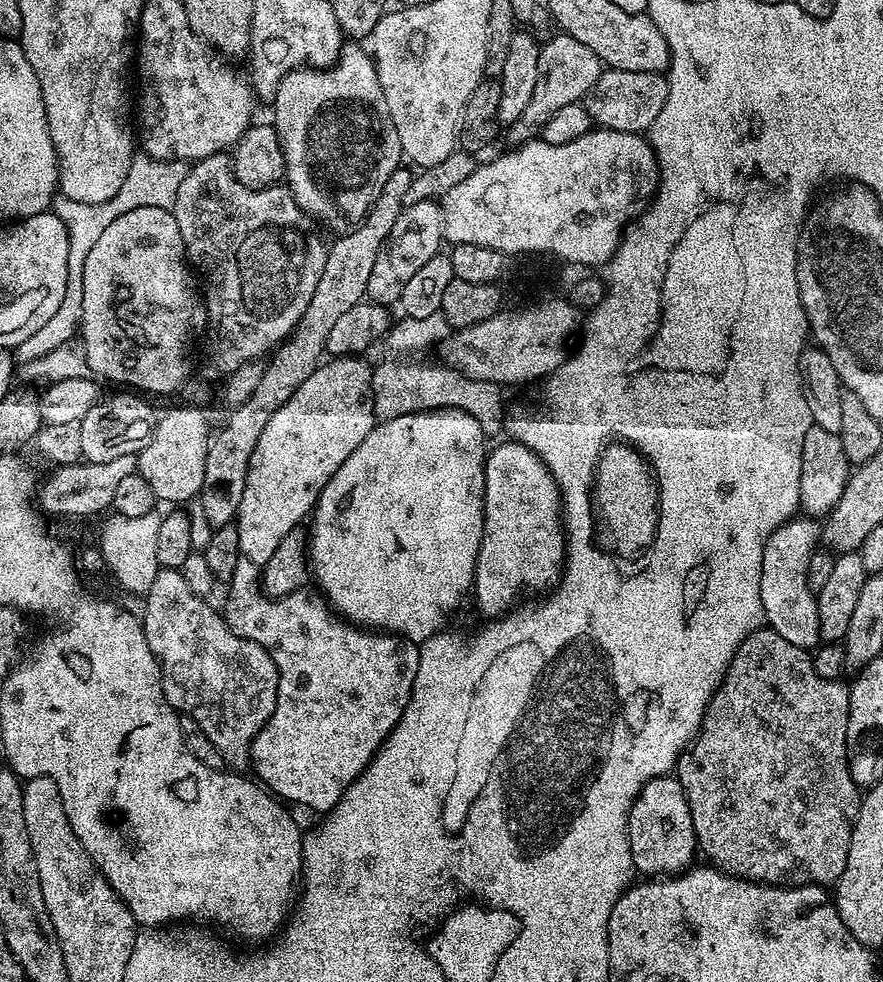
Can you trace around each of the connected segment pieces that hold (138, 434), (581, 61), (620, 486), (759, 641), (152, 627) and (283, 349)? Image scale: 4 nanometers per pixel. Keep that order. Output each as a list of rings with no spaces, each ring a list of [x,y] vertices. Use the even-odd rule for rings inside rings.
[[[120,390],[117,396],[105,395],[98,403],[86,410],[81,422],[81,454],[87,462],[110,462],[113,458],[136,456],[156,429],[157,409],[147,404],[143,395],[132,390]]]
[[[554,34],[549,40],[543,41],[538,54],[538,86],[534,86],[534,95],[530,97],[526,110],[522,110],[522,118],[515,120],[507,129],[509,145],[519,146],[537,139],[550,114],[562,110],[562,106],[583,101],[591,92],[594,82],[598,82],[601,71],[598,54],[594,54],[590,46],[582,46],[578,38],[567,34]]]
[[[623,442],[605,444],[604,453],[599,458],[600,512],[604,515],[604,536],[608,536],[608,544],[612,544],[612,548],[620,548],[620,552],[636,552],[640,544],[648,544],[648,536],[652,536],[652,527],[656,524],[656,488],[652,488],[644,459],[637,448]]]
[[[761,626],[755,632],[751,632],[742,642],[742,646],[738,646],[738,650],[733,652],[720,683],[713,691],[712,701],[704,711],[704,721],[700,723],[700,730],[696,733],[695,740],[681,752],[674,769],[674,775],[688,799],[690,818],[694,818],[694,832],[699,851],[705,852],[712,859],[709,861],[720,871],[736,876],[740,880],[751,880],[758,884],[832,886],[842,874],[842,870],[846,870],[846,854],[850,850],[853,817],[860,806],[862,796],[848,769],[846,726],[850,698],[849,685],[844,683],[843,679],[822,678],[822,674],[818,674],[814,666],[812,656],[805,649],[786,642],[782,634],[767,626]]]
[[[161,567],[142,602],[146,642],[150,642],[150,650],[160,664],[162,686],[170,706],[181,716],[194,718],[200,732],[206,734],[206,738],[214,742],[218,754],[222,754],[225,765],[236,770],[247,769],[252,759],[252,742],[262,726],[266,726],[270,714],[274,714],[274,706],[278,702],[278,670],[274,666],[274,658],[270,658],[258,642],[234,634],[223,615],[217,609],[215,612],[205,597],[190,590],[178,568]]]
[[[401,166],[386,178],[386,186],[382,186],[382,194],[378,194],[378,202],[359,224],[349,227],[336,241],[328,244],[326,266],[322,266],[322,278],[318,278],[318,286],[314,290],[314,298],[310,298],[310,306],[302,314],[288,339],[271,353],[272,361],[264,364],[262,382],[254,386],[254,394],[246,398],[246,402],[235,405],[228,416],[228,421],[220,428],[220,433],[213,435],[208,442],[206,454],[206,478],[202,478],[202,490],[198,497],[198,510],[206,514],[206,522],[210,522],[213,530],[233,523],[238,514],[238,502],[242,502],[242,489],[246,487],[246,474],[250,470],[250,458],[254,454],[254,446],[258,446],[258,438],[262,438],[262,430],[266,430],[266,422],[274,418],[278,406],[286,406],[290,402],[290,394],[302,386],[310,374],[320,367],[325,355],[326,338],[334,326],[335,320],[346,314],[350,306],[359,304],[365,299],[370,286],[370,273],[374,270],[374,262],[390,234],[394,230],[394,222],[398,222],[398,214],[406,207],[404,199],[410,190],[414,172],[411,167]]]

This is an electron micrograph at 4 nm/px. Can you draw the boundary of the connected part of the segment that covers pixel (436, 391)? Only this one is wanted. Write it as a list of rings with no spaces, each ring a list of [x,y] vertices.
[[[400,356],[397,360],[384,360],[380,365],[377,363],[372,370],[377,421],[398,418],[402,414],[428,412],[434,408],[461,408],[475,418],[485,434],[492,434],[504,424],[504,400],[500,392],[501,385],[488,380],[474,380],[443,362],[423,364],[420,360]]]

